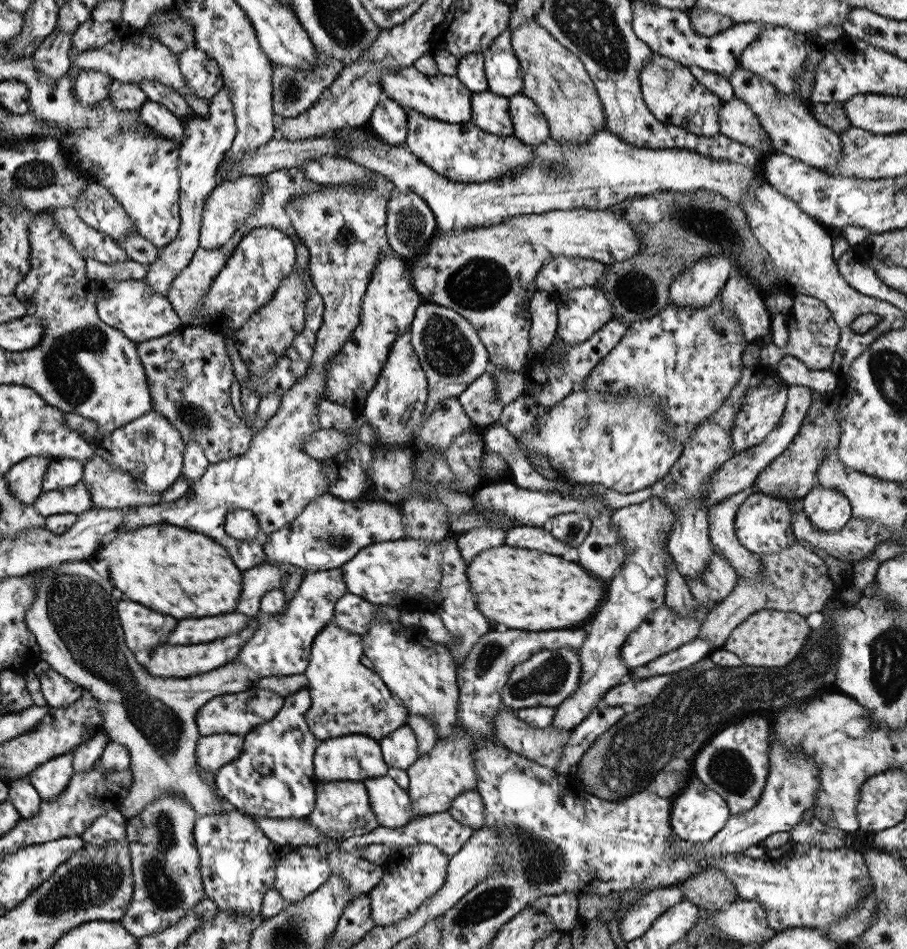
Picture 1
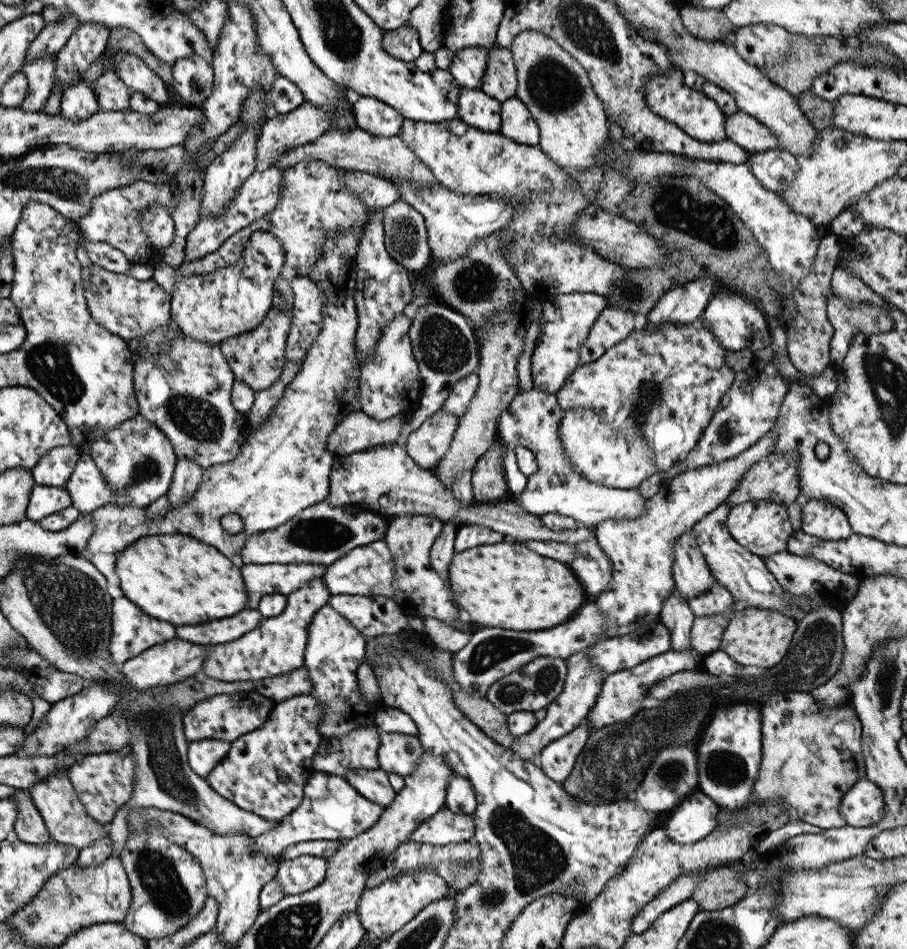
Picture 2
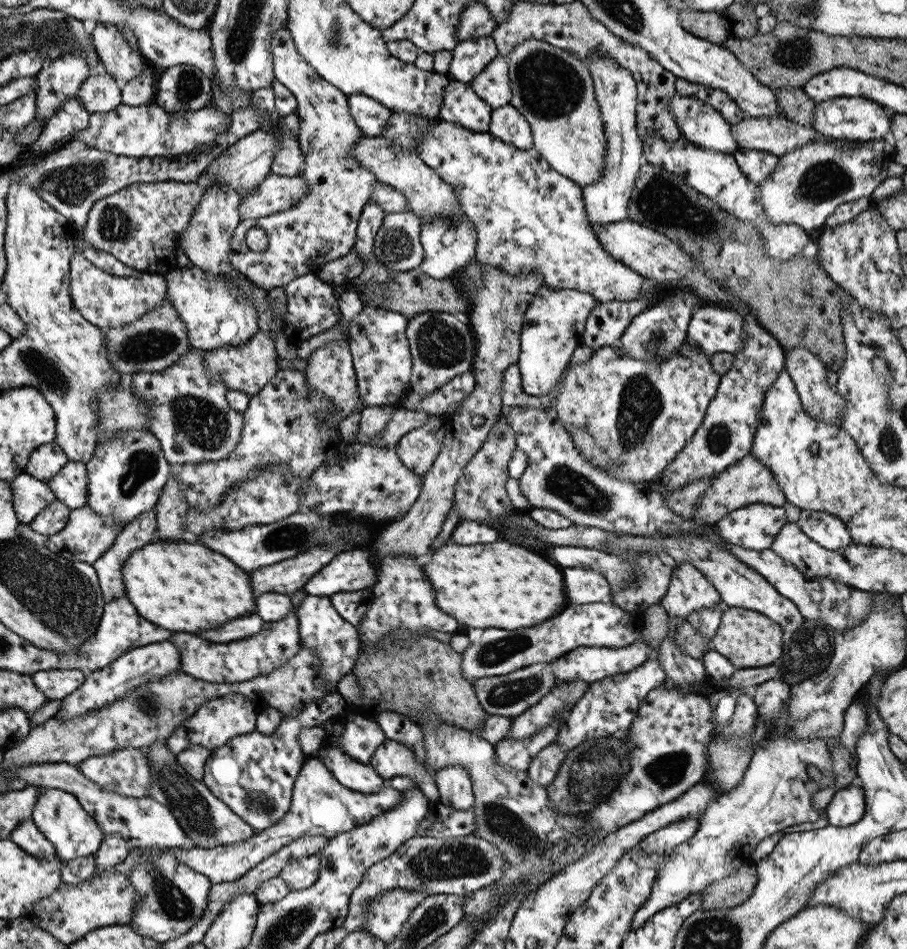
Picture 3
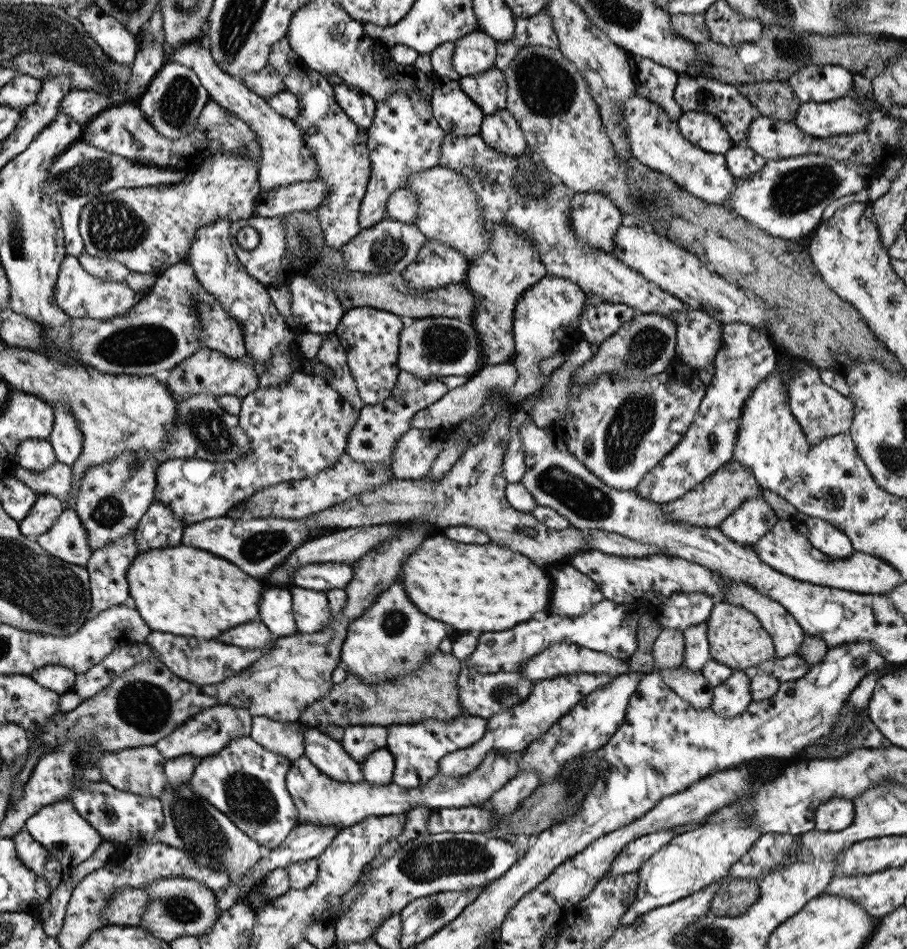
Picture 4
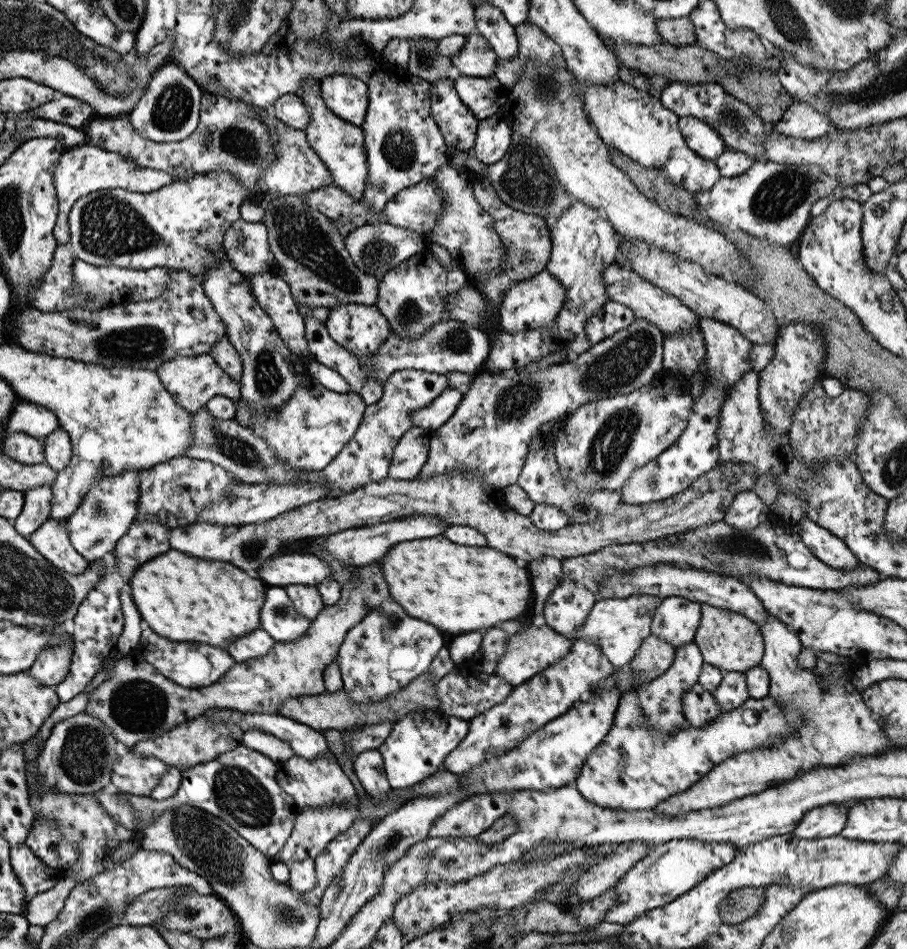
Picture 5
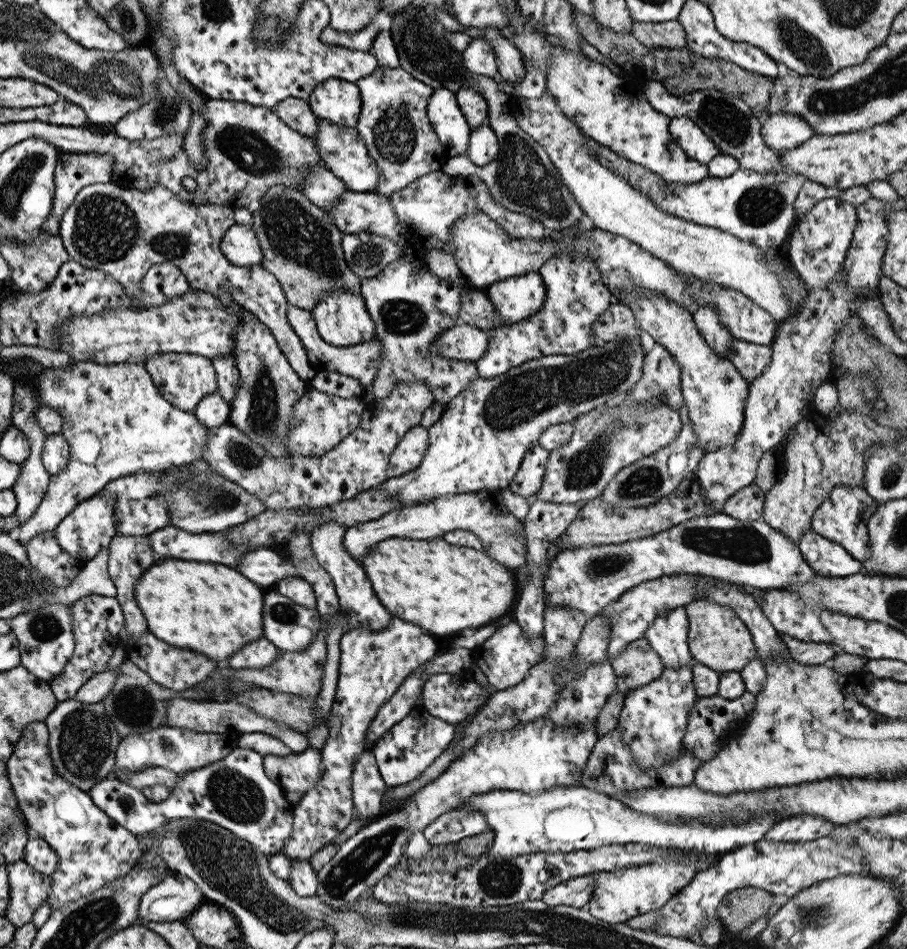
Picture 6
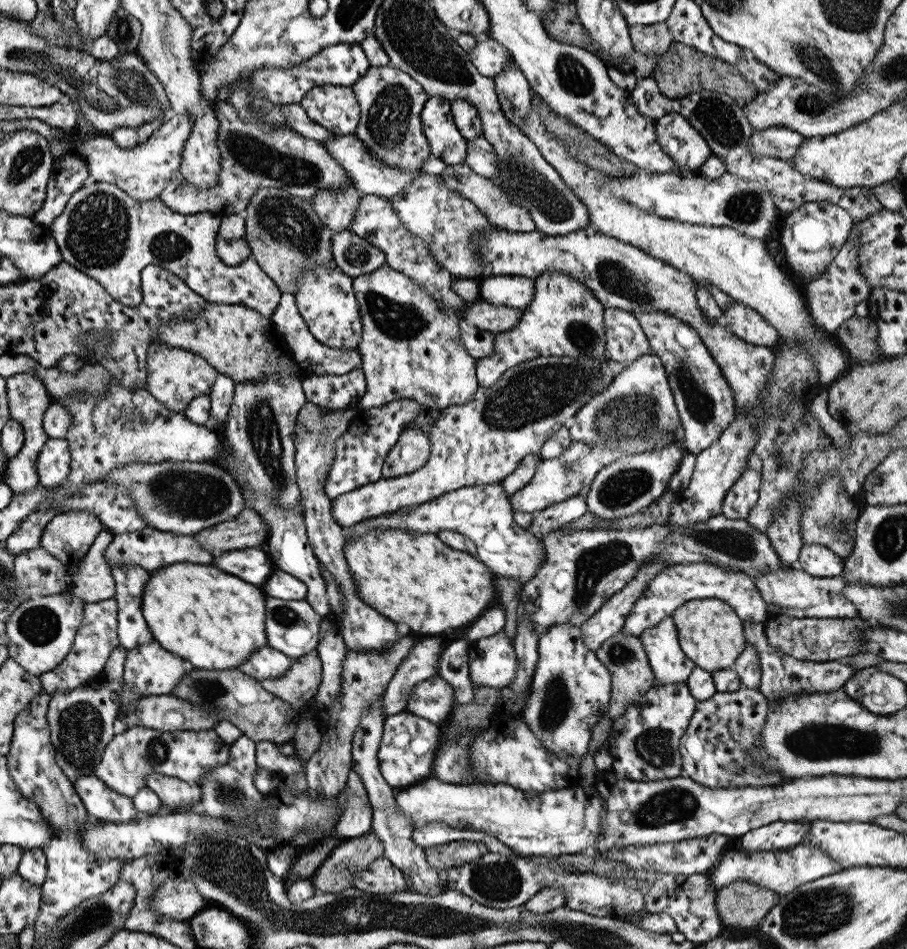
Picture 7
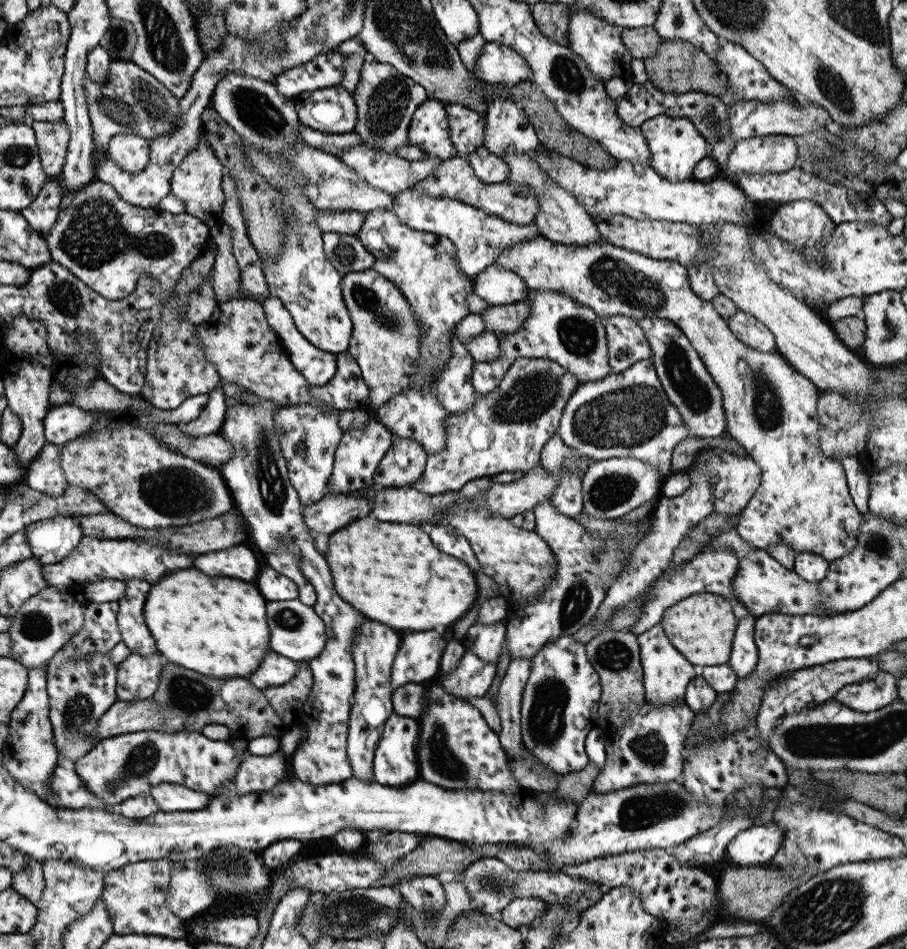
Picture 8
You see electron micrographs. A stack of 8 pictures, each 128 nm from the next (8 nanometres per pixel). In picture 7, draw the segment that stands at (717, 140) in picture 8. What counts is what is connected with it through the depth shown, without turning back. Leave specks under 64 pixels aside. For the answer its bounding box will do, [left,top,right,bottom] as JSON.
[630,77,882,220]

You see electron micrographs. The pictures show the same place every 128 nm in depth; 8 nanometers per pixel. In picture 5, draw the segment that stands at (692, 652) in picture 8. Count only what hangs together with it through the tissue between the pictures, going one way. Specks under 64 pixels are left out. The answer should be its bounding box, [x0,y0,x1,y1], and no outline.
[692,603,763,673]

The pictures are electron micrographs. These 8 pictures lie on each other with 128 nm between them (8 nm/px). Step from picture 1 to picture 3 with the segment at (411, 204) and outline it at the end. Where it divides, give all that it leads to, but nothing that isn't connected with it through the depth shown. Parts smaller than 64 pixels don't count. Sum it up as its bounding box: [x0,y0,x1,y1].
[373,207,424,274]

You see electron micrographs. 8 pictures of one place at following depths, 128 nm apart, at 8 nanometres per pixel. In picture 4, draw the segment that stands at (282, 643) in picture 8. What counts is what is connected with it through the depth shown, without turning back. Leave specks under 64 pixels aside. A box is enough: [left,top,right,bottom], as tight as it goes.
[258,588,296,637]

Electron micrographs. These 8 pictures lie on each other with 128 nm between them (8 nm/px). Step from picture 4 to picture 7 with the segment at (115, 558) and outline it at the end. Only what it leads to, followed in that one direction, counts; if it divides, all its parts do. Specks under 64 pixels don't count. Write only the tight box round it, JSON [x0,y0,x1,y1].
[37,598,118,695]

